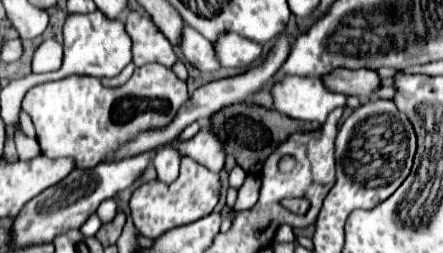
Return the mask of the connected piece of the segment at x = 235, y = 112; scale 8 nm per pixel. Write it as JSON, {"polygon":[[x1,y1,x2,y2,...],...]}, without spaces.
{"polygon":[[235,103,223,107,219,113,211,117,211,121,213,121,213,131,225,145,227,155,235,157,237,165,245,173,259,173,259,163,263,163,275,151,275,147,289,137,289,133,313,131,319,127,317,123,299,123,299,119,287,119,287,115,279,111,265,109,253,103]]}

